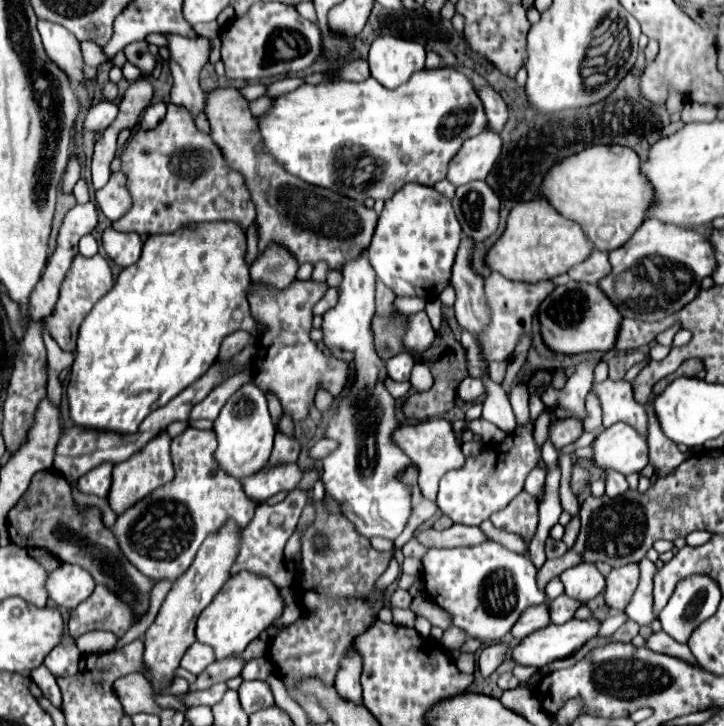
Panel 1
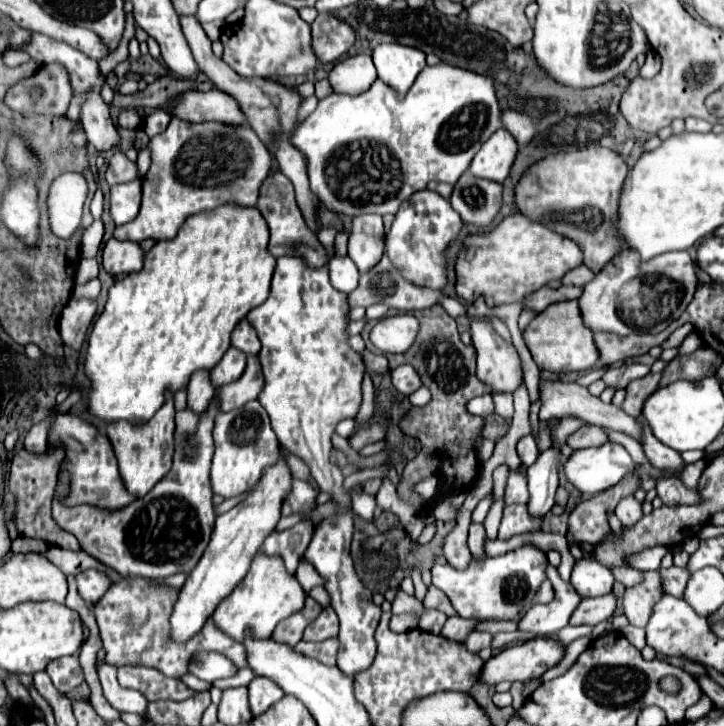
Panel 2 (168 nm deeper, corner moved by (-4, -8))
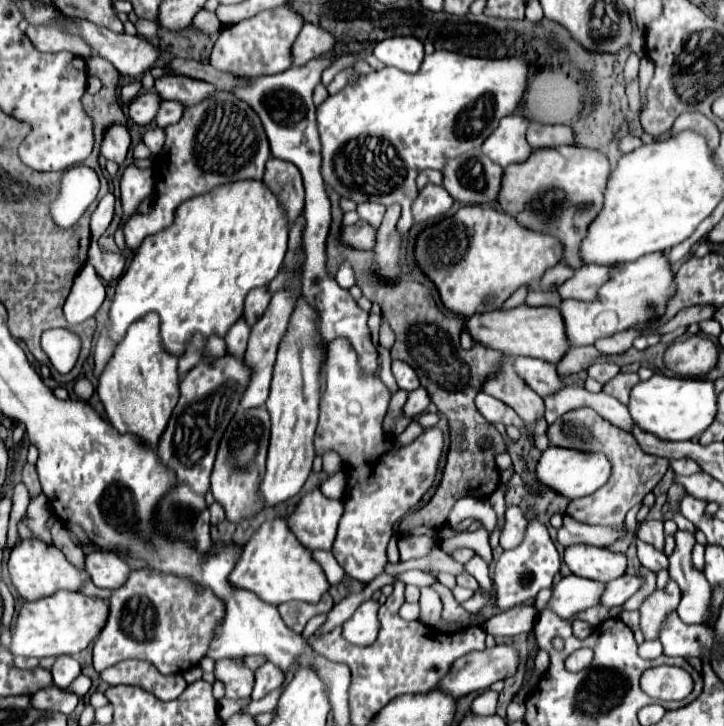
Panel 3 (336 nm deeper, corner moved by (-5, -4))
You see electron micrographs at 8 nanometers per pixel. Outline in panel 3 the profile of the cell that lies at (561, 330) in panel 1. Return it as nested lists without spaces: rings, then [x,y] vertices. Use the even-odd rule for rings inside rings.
[[[515,307],[511,311],[491,311],[483,315],[473,315],[467,325],[469,333],[473,335],[473,341],[485,343],[485,347],[491,347],[495,351],[507,353],[507,355],[527,355],[537,357],[549,363],[559,363],[567,351],[573,349],[571,341],[565,333],[565,321],[557,307]]]

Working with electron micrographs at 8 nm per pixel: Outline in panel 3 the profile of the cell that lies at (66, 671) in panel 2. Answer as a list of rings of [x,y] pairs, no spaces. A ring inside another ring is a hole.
[[[61,655],[57,657],[57,661],[53,663],[53,683],[57,687],[67,687],[71,685],[71,681],[81,675],[81,665],[77,663],[77,659]]]

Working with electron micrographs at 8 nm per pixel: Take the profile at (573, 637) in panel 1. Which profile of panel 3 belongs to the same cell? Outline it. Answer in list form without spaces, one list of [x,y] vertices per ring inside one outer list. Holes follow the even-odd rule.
[[[495,645],[485,651],[473,651],[473,655],[463,655],[457,663],[453,663],[453,671],[449,671],[449,677],[441,681],[441,691],[451,693],[453,697],[463,697],[473,691],[489,689],[495,681],[513,677],[519,669],[519,653],[511,645]]]

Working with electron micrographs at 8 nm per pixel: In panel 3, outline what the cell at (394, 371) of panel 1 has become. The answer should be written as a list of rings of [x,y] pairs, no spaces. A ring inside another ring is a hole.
[[[393,361],[391,369],[393,369],[393,375],[395,375],[395,381],[397,381],[399,389],[405,389],[405,391],[415,391],[415,389],[419,389],[419,379],[417,379],[415,371],[413,371],[407,363],[403,363],[403,361]]]

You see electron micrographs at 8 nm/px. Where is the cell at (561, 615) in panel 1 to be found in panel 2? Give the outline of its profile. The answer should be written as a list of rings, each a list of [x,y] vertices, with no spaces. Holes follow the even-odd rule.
[[[610,591],[608,595],[584,599],[580,607],[570,617],[570,625],[596,625],[600,621],[608,621],[616,609],[616,595]]]

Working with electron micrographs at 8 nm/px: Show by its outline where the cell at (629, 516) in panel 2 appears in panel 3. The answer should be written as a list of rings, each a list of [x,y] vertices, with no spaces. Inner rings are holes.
[[[641,521],[637,525],[637,537],[663,551],[663,541],[665,541],[663,522]]]

